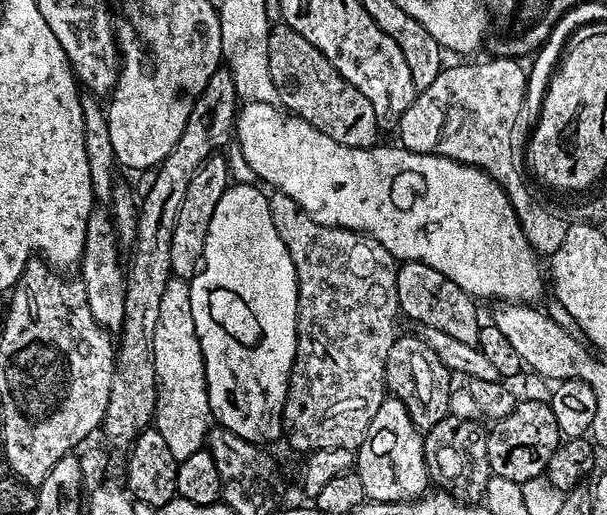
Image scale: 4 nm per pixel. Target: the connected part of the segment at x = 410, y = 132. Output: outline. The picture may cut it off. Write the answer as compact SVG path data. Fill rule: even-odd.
M491 59L490 62L474 62L468 70L468 83L444 84L437 82L427 90L417 91L415 101L398 118L398 134L401 145L417 154L441 154L444 158L453 158L455 162L465 162L467 166L476 166L505 190L512 208L522 225L528 244L539 256L553 256L560 248L566 235L567 219L545 210L540 203L534 202L526 182L522 179L523 163L518 163L520 154L514 151L514 129L518 126L518 117L522 114L522 101L526 98L526 70L519 61L513 59Z

